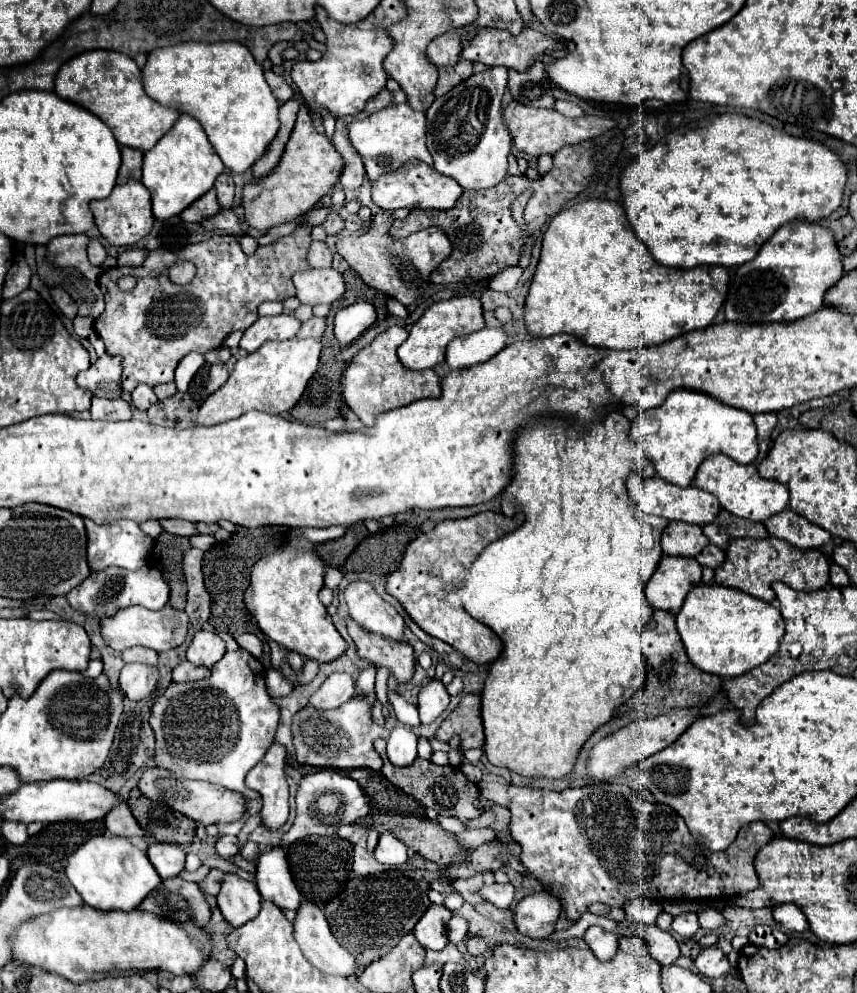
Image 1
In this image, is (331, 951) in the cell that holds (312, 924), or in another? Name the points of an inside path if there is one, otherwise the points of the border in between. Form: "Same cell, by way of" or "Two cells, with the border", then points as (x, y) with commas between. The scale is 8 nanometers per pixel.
Same cell, by way of (323, 937)

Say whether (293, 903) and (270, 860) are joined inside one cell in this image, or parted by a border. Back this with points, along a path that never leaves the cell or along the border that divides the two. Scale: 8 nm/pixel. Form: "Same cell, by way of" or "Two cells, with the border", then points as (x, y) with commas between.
Same cell, by way of (284, 882)

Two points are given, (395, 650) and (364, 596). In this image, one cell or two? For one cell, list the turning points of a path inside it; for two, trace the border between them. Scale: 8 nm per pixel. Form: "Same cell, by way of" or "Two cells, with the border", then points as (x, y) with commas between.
Two cells, with the border (350, 616), (363, 629), (366, 629), (371, 633), (382, 635), (383, 637), (389, 639), (395, 639), (395, 641), (404, 641)

